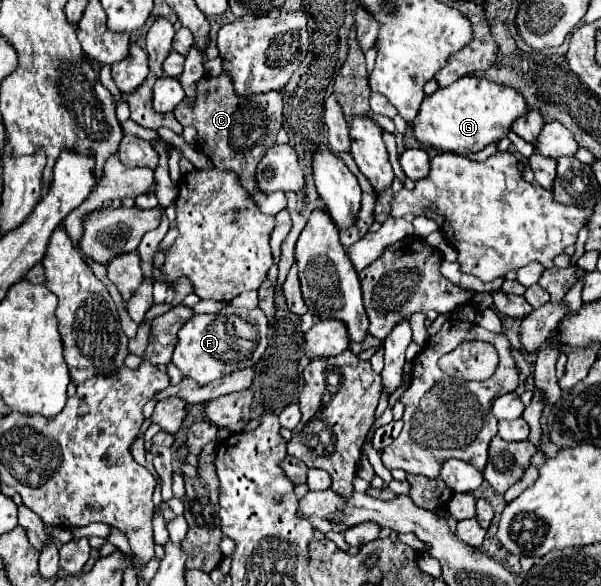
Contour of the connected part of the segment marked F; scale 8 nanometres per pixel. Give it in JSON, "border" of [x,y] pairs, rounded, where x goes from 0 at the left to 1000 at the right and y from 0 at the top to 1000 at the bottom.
{"border":[[[378,519],[358,536],[324,536],[298,563],[298,584],[288,601],[288,621],[331,655],[344,655],[371,645],[391,631],[421,625],[431,618],[444,594],[444,543],[434,526],[391,526]]]}

